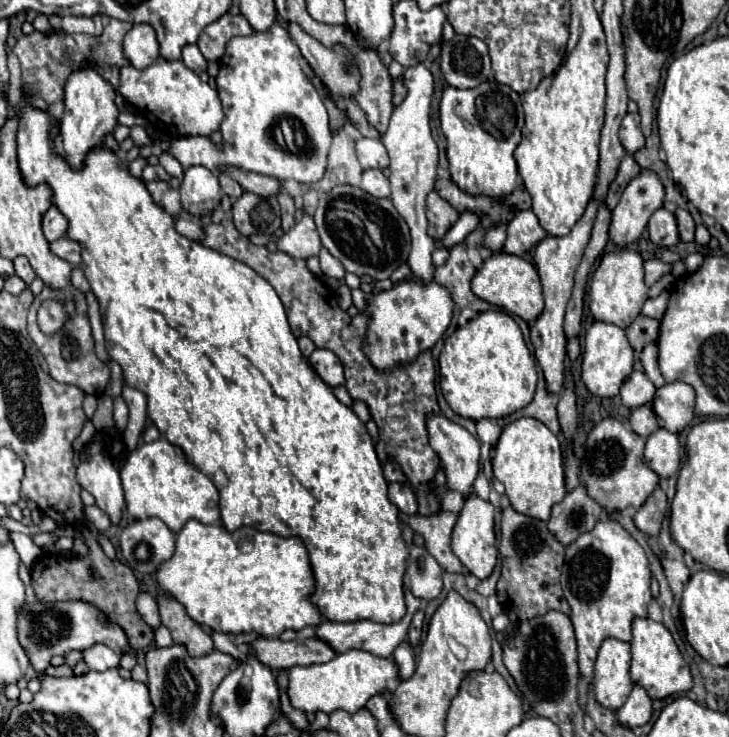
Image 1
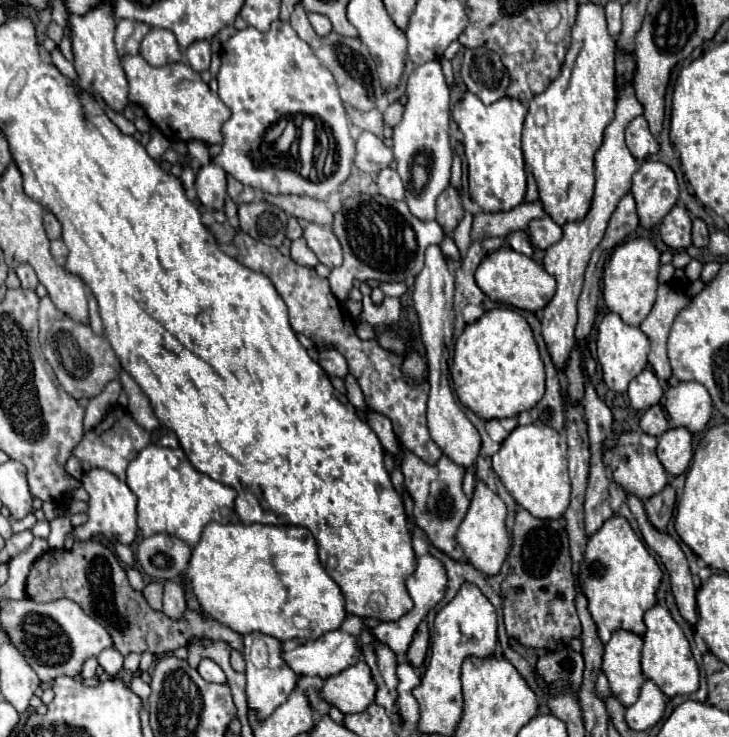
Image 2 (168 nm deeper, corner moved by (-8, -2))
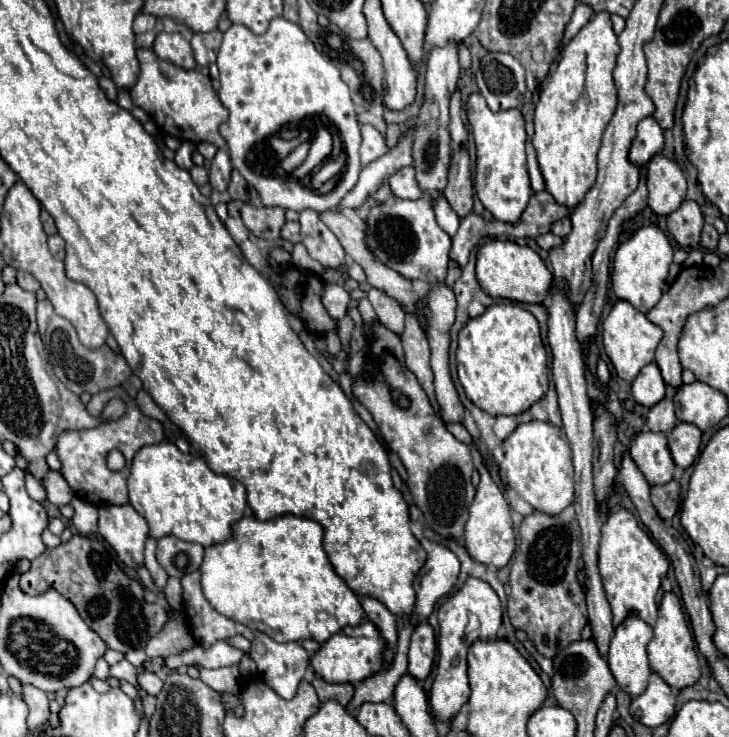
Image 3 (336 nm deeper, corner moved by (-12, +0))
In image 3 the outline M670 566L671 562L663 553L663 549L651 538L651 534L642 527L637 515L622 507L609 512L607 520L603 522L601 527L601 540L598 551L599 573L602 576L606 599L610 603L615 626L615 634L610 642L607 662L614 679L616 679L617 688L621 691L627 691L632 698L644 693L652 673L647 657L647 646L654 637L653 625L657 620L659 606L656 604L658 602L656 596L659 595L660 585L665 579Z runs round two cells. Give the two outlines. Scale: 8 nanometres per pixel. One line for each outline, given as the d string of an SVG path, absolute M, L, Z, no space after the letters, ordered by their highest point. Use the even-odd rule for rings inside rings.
M622 507L609 512L601 527L598 567L613 614L614 626L620 625L630 614L638 615L650 626L655 625L659 606L656 604L656 596L659 595L660 585L670 566L671 562L663 549L642 527L637 515Z
M630 614L620 625L615 626L615 634L610 642L607 655L608 667L616 679L617 688L627 691L632 698L644 693L647 687L652 670L647 657L647 646L654 637L653 626L640 619L638 615Z

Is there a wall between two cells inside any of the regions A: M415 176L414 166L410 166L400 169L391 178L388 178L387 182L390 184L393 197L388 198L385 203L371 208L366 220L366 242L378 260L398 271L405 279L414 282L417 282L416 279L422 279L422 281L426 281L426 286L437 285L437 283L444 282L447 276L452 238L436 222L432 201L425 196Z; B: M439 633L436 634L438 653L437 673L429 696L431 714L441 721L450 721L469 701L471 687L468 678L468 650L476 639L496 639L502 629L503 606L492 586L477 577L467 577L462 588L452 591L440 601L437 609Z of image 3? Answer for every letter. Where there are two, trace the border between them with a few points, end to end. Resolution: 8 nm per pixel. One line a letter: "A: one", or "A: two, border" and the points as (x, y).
A: two, border (393, 196), (409, 199), (424, 196)
B: one

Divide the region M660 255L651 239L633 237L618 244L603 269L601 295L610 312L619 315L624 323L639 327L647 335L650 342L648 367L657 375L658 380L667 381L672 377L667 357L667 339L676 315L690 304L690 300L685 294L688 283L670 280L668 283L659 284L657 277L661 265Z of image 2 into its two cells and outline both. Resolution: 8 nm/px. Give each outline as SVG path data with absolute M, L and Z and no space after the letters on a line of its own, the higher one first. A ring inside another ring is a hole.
M633 237L618 244L605 264L601 286L604 304L630 326L639 327L655 305L660 255L651 239Z
M674 280L659 284L655 305L639 325L639 329L647 335L650 342L647 355L648 367L657 375L658 380L667 381L672 377L667 357L667 339L676 315L690 304L685 294L687 286L688 283L678 283Z

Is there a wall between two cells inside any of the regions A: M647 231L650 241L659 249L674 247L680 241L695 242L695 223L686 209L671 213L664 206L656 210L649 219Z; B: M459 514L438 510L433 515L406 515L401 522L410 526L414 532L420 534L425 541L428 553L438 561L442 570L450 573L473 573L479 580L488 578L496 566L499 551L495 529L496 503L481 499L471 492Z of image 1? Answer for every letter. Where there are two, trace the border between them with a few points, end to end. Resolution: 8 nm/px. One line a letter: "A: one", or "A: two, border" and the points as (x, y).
A: two, border (674, 213), (678, 235), (681, 240)
B: two, border (458, 514), (451, 530), (450, 547), (464, 571)

